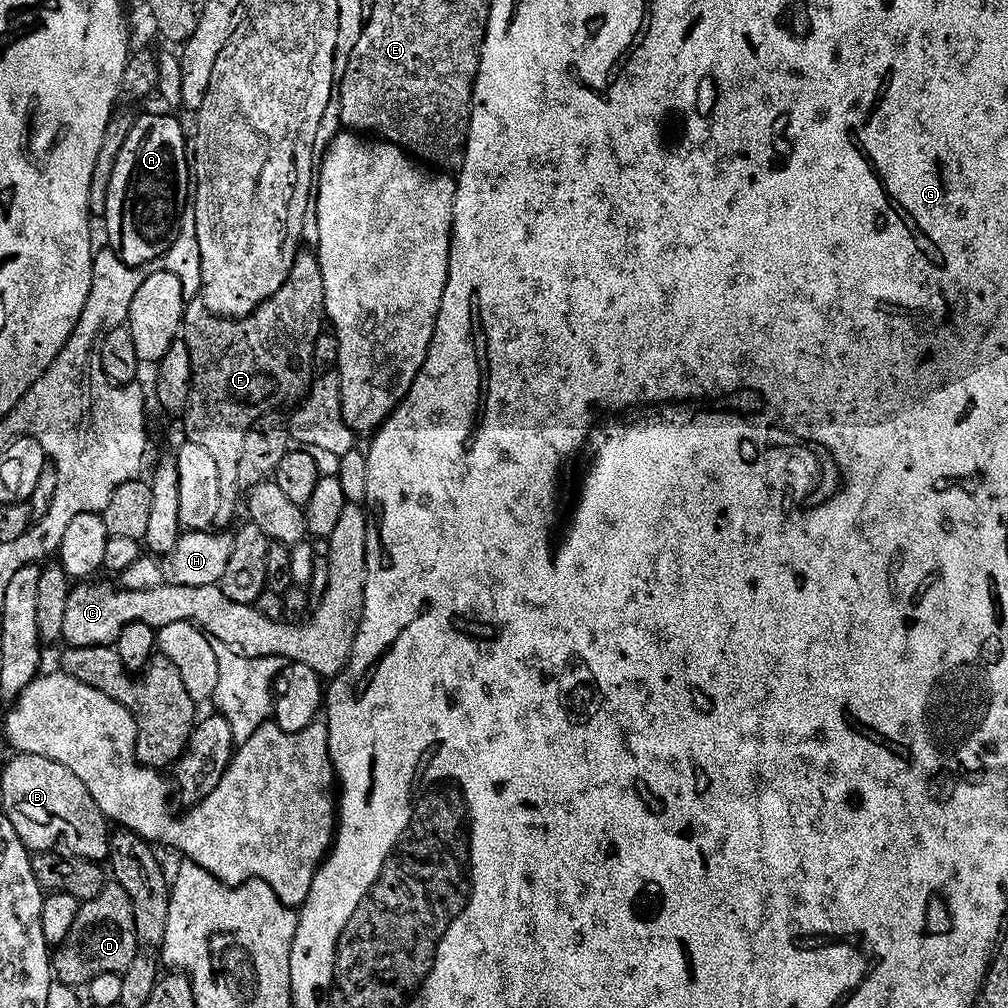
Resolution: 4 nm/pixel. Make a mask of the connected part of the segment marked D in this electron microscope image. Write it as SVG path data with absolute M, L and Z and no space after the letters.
M108 882L98 898L81 903L78 918L74 918L74 926L70 926L70 934L55 949L54 976L57 981L76 990L80 988L79 984L87 986L102 974L123 974L137 953L134 906L130 906L130 894L126 894L120 884Z

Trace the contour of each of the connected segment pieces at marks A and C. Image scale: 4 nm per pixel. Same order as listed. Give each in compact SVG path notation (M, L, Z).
M140 116L136 125L130 130L130 138L126 138L126 146L122 146L122 154L118 154L118 166L114 166L114 178L110 178L110 194L106 198L106 210L102 223L108 227L108 240L111 250L116 252L118 258L130 268L142 268L155 259L162 258L174 246L180 234L180 220L184 211L190 206L190 197L194 192L194 168L190 163L190 140L184 137L184 128L172 116Z
M349 504L342 510L342 518L334 529L334 534L328 536L330 546L330 578L326 587L325 596L320 604L315 605L314 613L304 625L288 624L279 620L267 620L251 604L230 602L226 594L222 594L219 584L210 586L174 586L166 584L158 588L147 588L130 592L116 588L103 588L97 582L80 582L75 585L66 602L66 622L62 625L64 631L63 643L70 648L85 648L86 646L102 646L103 648L115 645L116 640L134 622L142 622L146 626L157 630L166 626L174 626L174 622L195 624L203 628L209 637L219 647L230 650L236 656L247 660L270 658L277 656L288 664L310 666L322 678L334 678L350 662L350 654L354 650L354 642L358 638L358 630L364 613L366 602L366 542L368 541L368 525L370 516L361 505Z

